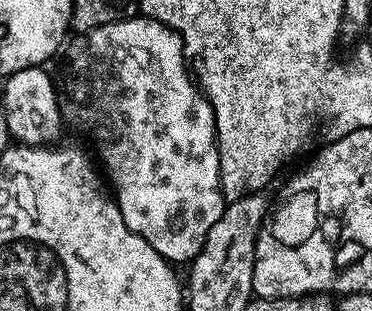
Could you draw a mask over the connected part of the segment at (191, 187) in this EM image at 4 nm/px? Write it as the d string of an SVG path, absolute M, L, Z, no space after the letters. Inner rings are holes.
M137 16L110 24L102 24L85 34L76 34L73 39L73 42L71 39L66 46L68 71L64 74L64 86L62 82L62 110L67 121L69 118L82 133L92 137L92 142L96 145L97 155L95 154L95 157L98 162L98 157L100 157L99 165L114 191L116 203L122 212L122 220L126 220L126 228L130 228L138 236L142 236L142 240L146 240L146 244L150 244L169 262L173 264L191 263L192 259L198 256L198 252L202 252L202 244L206 244L206 236L210 236L210 228L214 228L214 224L218 224L218 216L222 216L226 199L224 189L220 186L220 153L216 147L214 112L208 103L208 97L205 96L190 73L190 66L184 52L184 41L169 26L147 16Z

